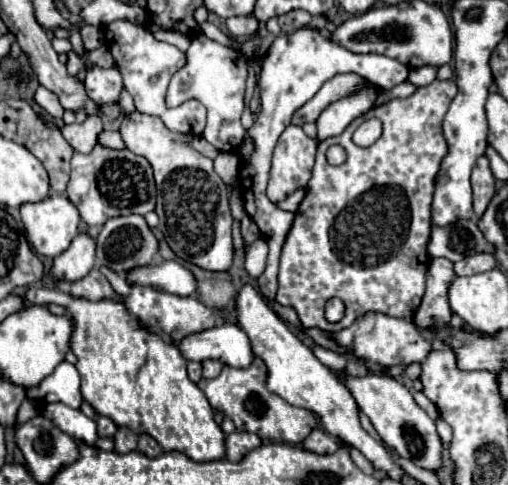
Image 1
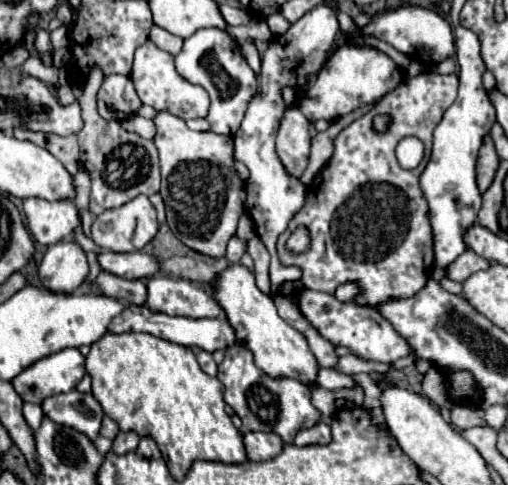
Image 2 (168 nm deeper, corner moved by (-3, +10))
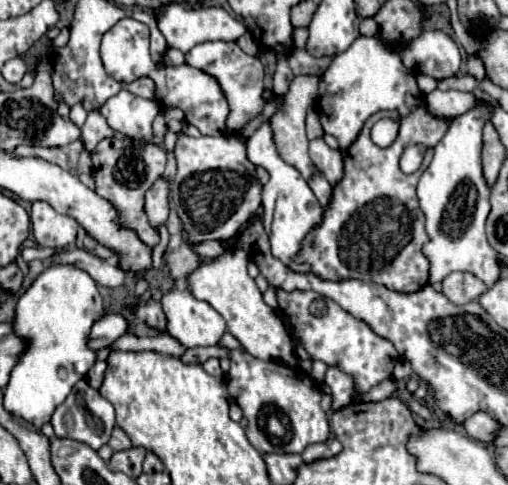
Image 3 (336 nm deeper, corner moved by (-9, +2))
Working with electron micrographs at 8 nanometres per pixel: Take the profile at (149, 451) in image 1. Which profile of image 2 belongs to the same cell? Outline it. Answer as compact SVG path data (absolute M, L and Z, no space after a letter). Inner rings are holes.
M141 437L141 441L139 441L139 447L137 447L137 453L141 455L141 457L149 457L149 459L159 459L161 457L161 451L159 451L159 447L157 447L157 443L151 439L151 437Z

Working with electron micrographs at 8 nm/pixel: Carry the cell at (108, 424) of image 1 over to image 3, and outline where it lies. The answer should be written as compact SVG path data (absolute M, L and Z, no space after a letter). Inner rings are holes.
M115 427L115 429L113 429L113 435L111 435L111 439L109 439L109 447L111 447L113 451L123 451L123 449L129 449L129 447L133 447L133 445L131 445L129 437L125 435L125 431L121 431L119 427Z

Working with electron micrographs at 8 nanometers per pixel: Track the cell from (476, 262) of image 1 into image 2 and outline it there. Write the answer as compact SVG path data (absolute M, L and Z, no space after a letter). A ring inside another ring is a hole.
M467 249L465 253L461 253L461 257L457 257L457 261L453 261L453 265L447 267L447 277L453 281L465 281L469 275L487 269L491 265L489 259L479 257L477 253L473 253L471 249Z

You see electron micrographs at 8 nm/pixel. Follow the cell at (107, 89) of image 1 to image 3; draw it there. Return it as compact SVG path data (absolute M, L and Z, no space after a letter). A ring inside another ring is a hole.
M121 89L99 111L113 131L119 131L133 141L147 143L153 137L151 123L161 107L157 101L149 101Z

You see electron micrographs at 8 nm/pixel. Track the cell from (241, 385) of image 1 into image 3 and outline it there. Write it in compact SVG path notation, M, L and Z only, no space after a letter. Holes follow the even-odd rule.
M231 351L231 371L225 383L231 399L237 401L243 417L249 421L245 433L259 453L303 453L307 445L327 441L329 423L319 405L321 391L297 367L259 361L249 353Z

